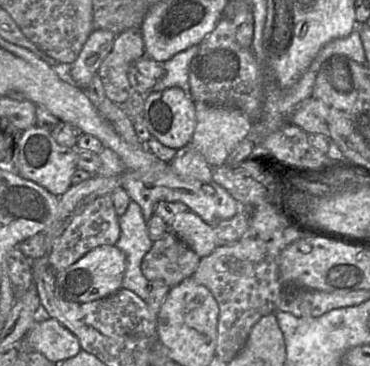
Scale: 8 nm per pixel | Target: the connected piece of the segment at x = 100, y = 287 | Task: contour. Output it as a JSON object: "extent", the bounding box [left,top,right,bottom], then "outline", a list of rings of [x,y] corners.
{"extent":[55,245,126,303],"outline":[[[116,245],[98,246],[66,269],[55,273],[57,292],[67,301],[79,303],[104,298],[121,289],[126,266],[126,255]]]}

